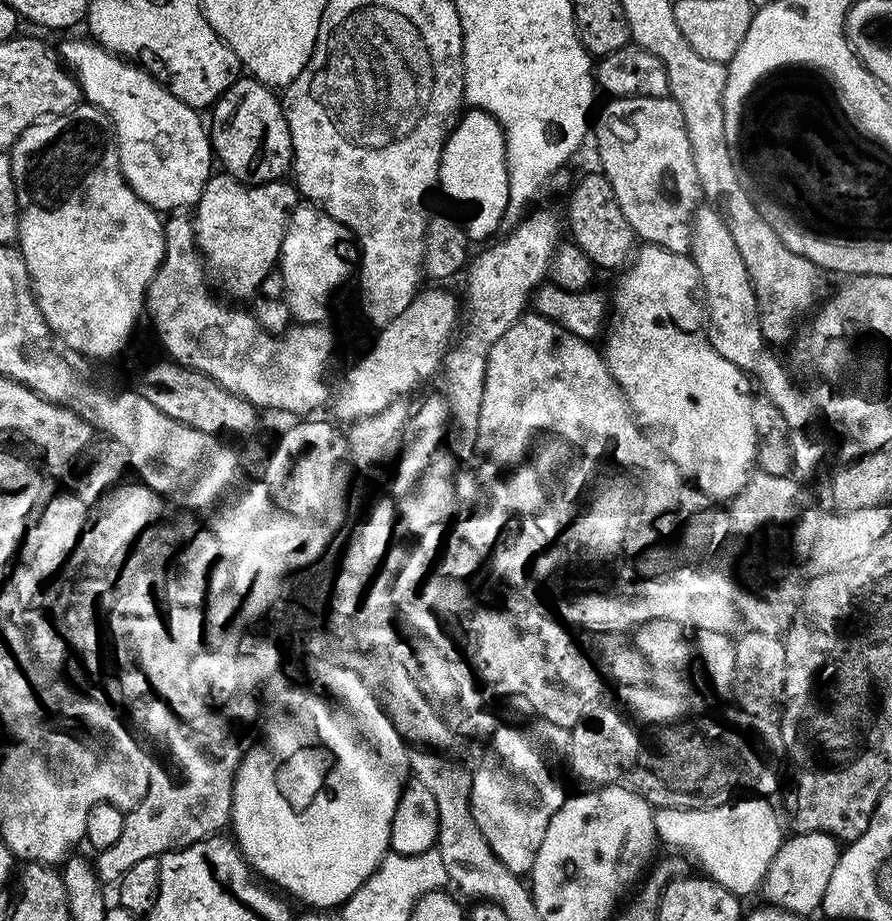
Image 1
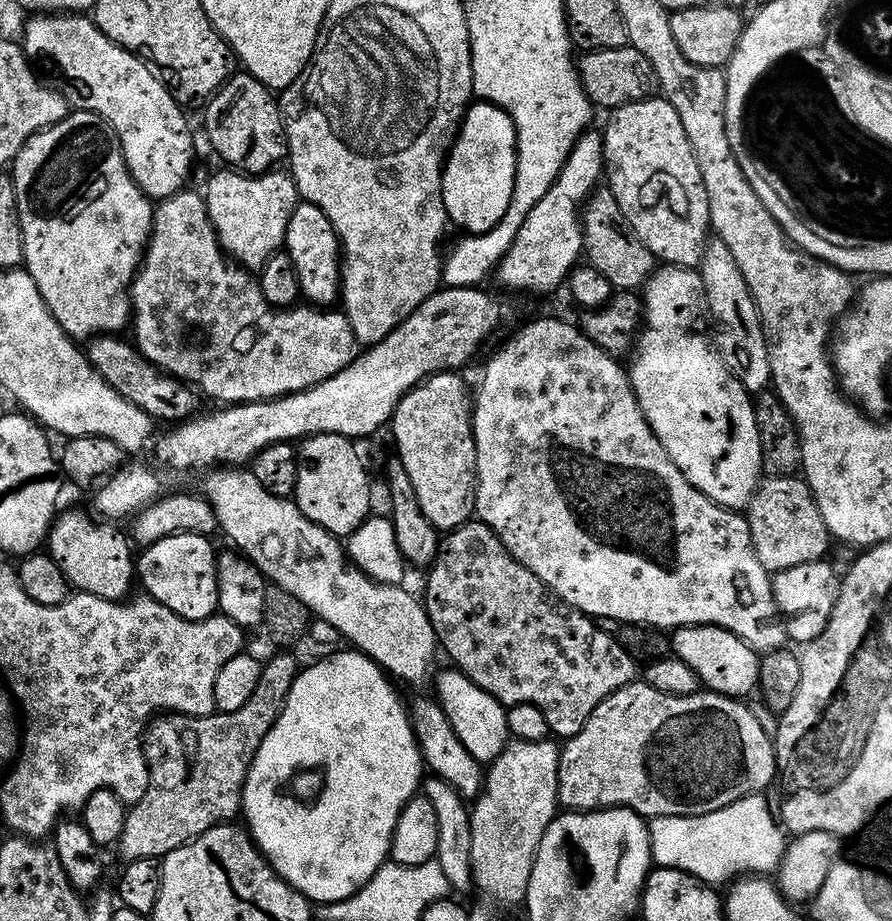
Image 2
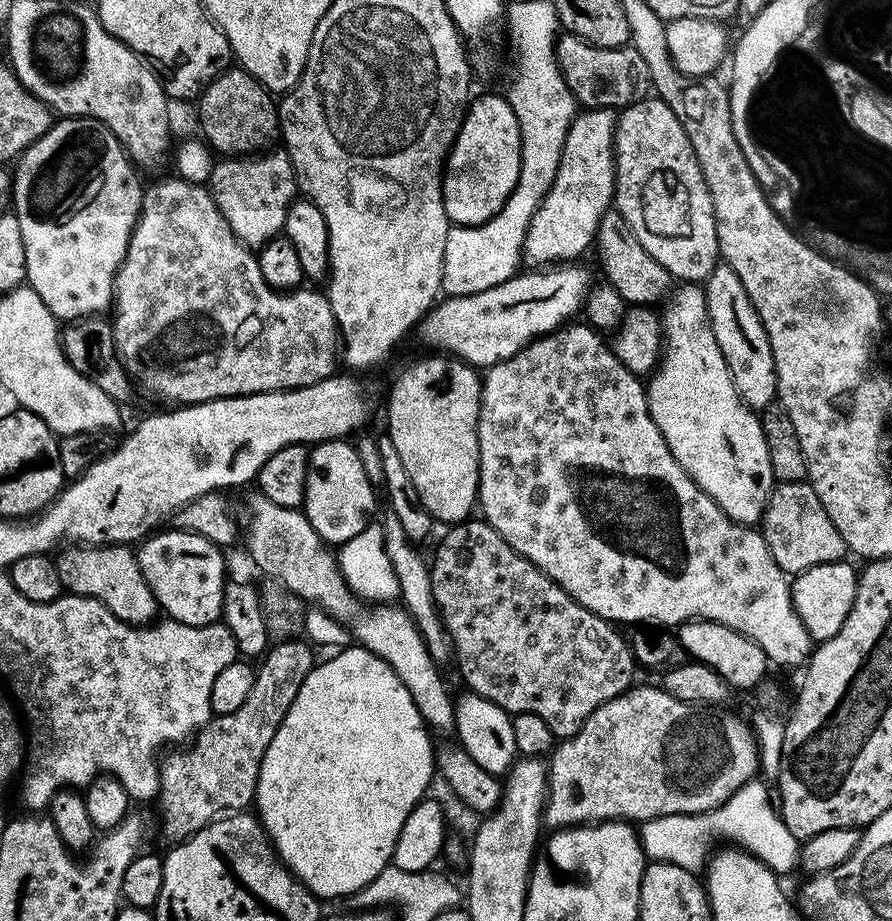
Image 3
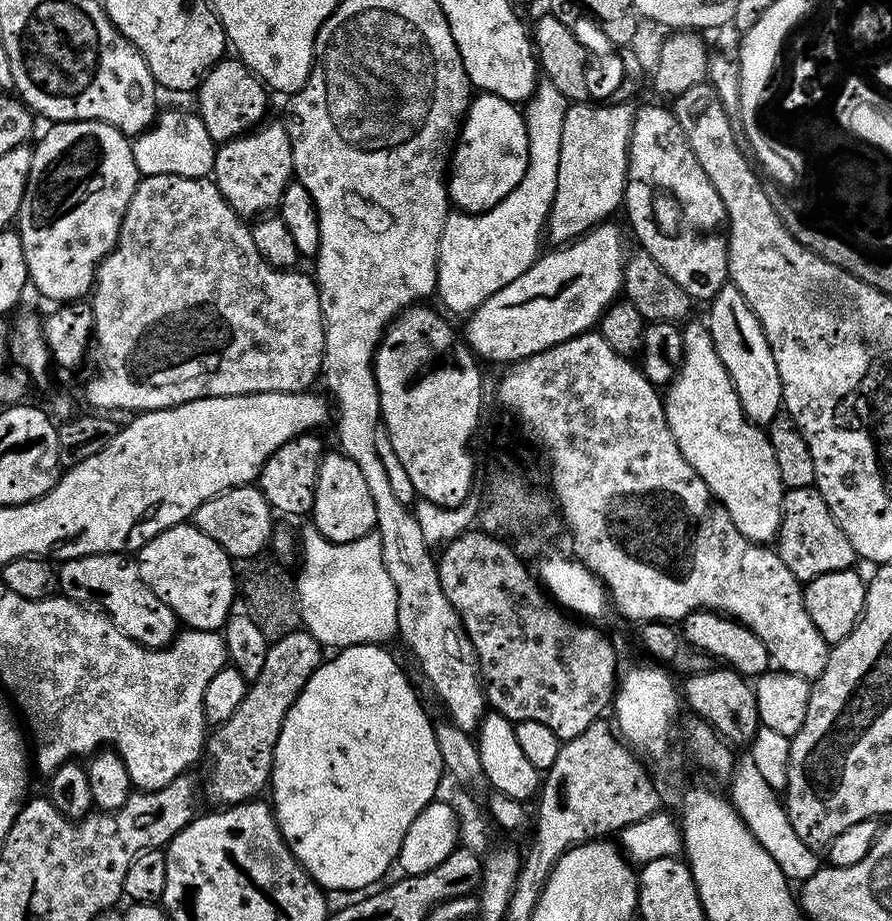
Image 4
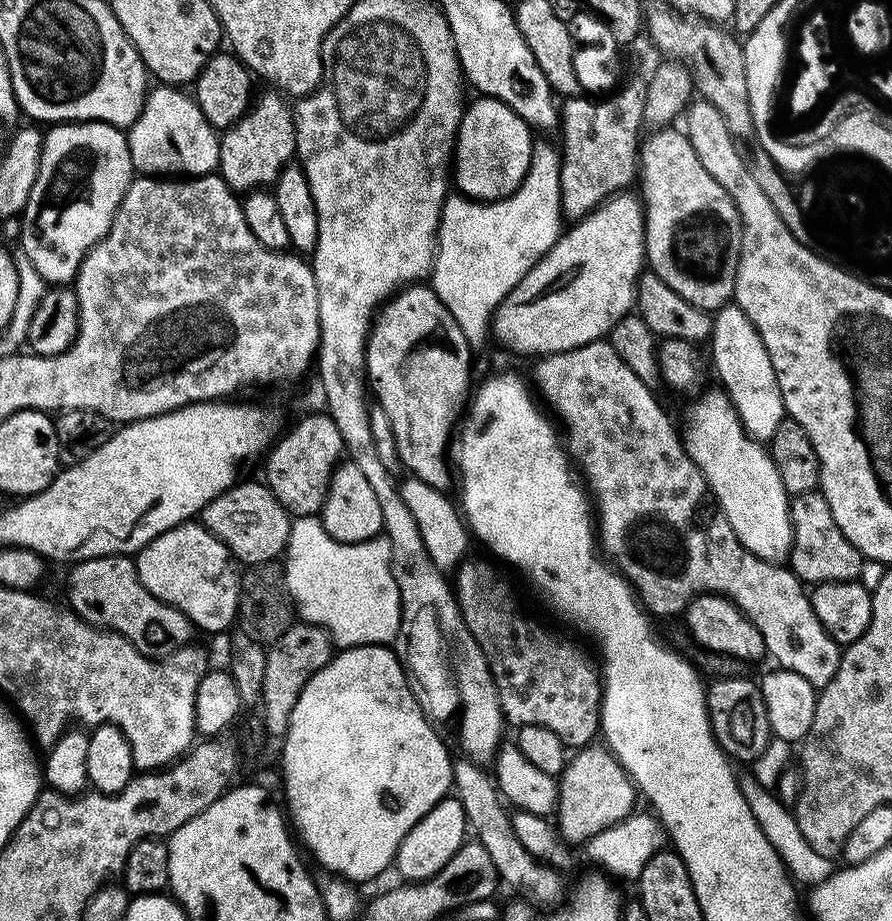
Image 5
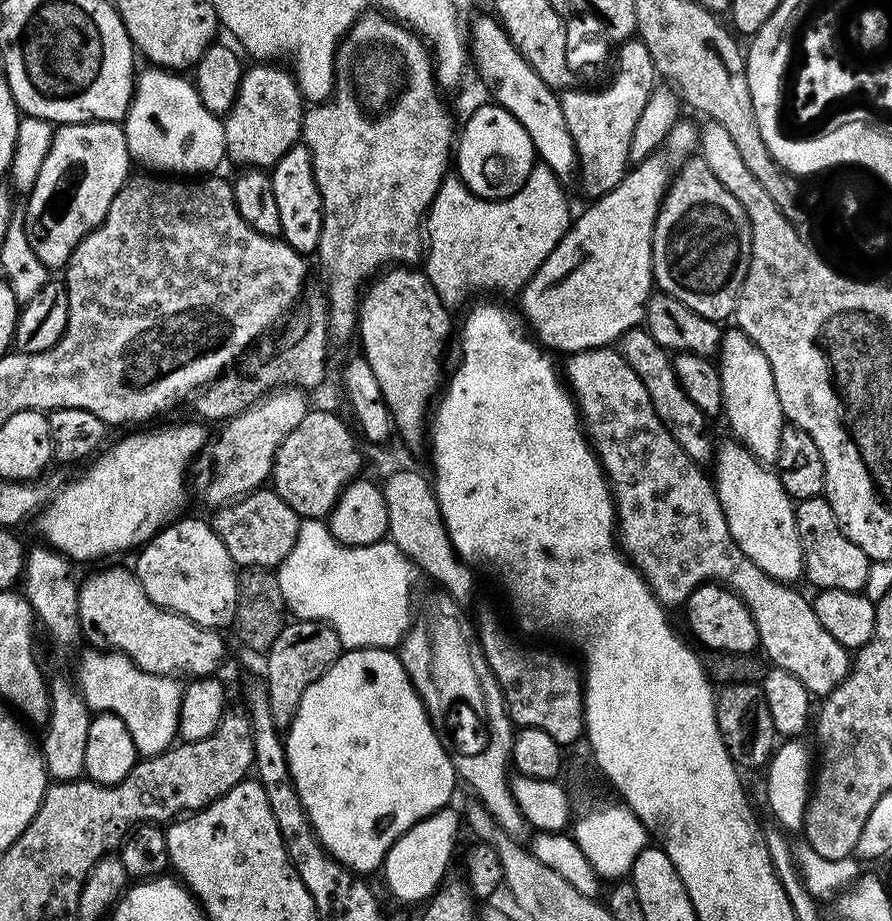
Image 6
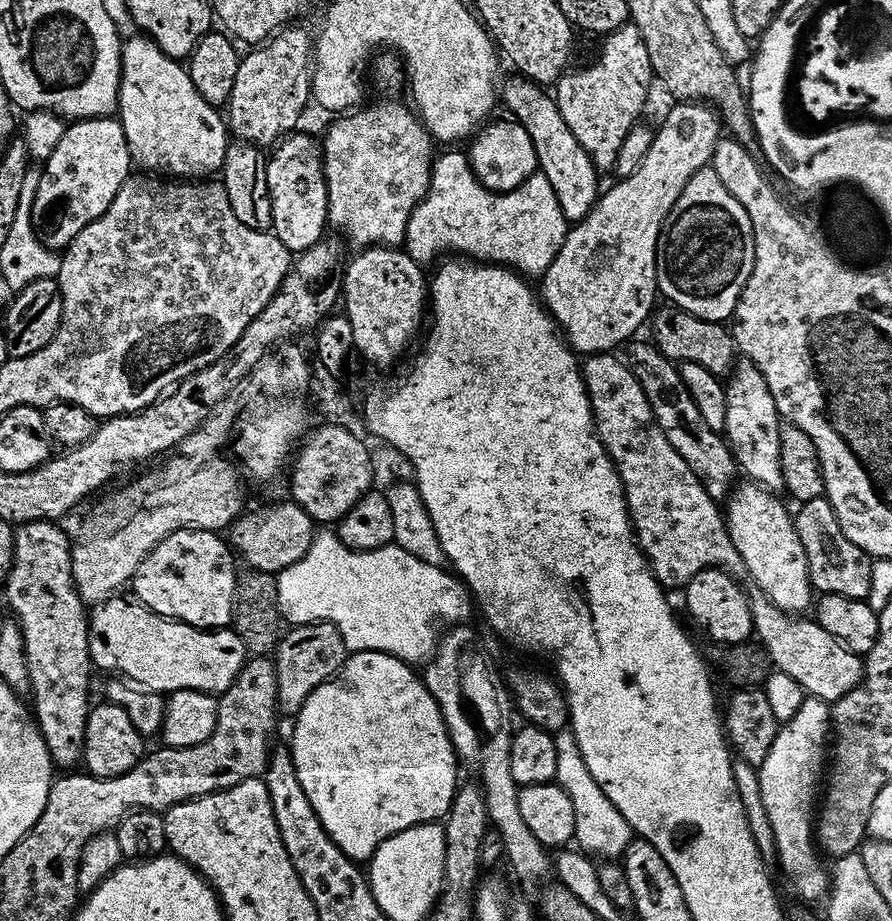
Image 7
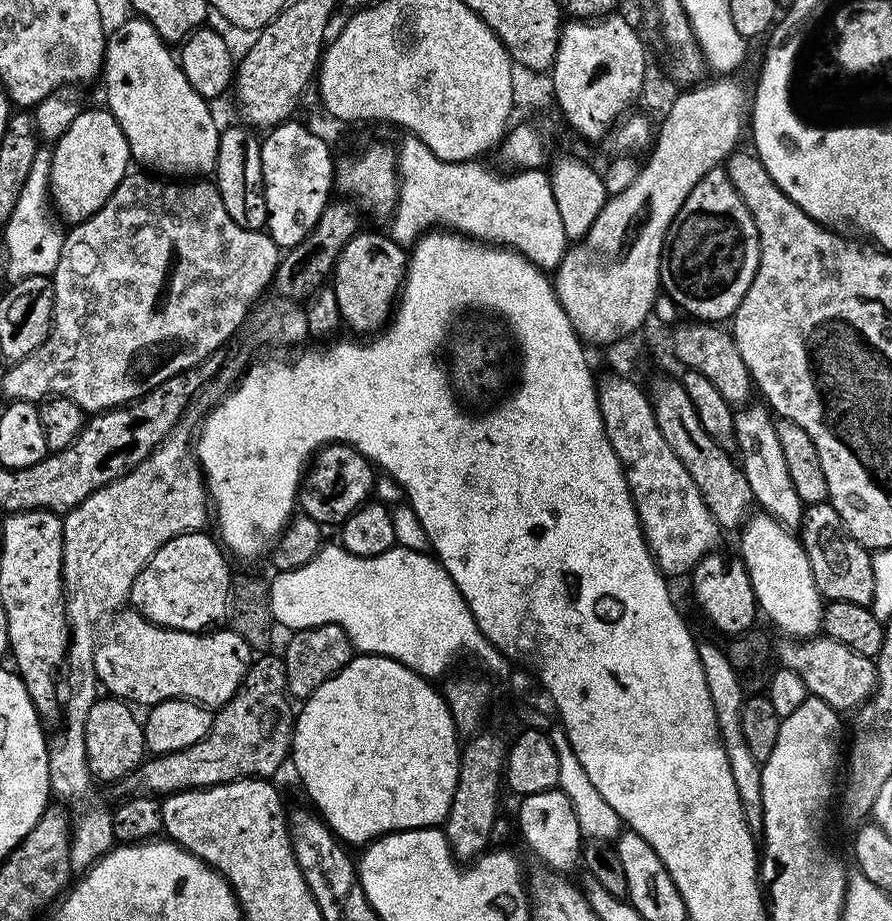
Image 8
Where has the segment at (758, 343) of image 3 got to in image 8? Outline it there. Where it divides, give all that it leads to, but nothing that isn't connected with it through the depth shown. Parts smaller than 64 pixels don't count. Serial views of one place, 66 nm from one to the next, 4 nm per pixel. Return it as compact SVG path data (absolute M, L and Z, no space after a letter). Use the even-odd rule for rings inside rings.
M752 402L743 410L737 411L735 418L735 447L740 448L738 462L742 467L746 482L750 482L753 501L759 507L761 504L764 507L761 509L767 515L773 516L783 528L799 529L800 520L804 517L806 506L798 498L798 493L794 491L794 485L790 482L790 474L786 471L786 461L784 455L782 455L782 446L778 442L776 420L773 413L763 403Z

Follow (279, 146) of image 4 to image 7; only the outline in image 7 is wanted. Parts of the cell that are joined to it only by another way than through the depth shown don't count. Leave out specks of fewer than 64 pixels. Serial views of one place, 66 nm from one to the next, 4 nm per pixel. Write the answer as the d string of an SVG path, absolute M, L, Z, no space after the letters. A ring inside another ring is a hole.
M285 26L240 57L234 90L226 105L227 131L236 140L257 146L275 145L297 131L300 115L310 104L314 71L314 36L304 28Z

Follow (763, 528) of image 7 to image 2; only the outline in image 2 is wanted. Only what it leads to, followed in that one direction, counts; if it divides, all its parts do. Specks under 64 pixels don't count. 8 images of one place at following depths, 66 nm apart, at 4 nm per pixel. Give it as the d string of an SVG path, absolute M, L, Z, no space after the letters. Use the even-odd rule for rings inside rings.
M657 267L642 289L642 301L642 327L634 340L632 365L628 364L626 371L628 383L632 385L650 430L679 466L680 473L699 492L723 508L747 509L762 479L762 450L754 400L724 365L720 349L710 335L708 295L699 271L696 268Z

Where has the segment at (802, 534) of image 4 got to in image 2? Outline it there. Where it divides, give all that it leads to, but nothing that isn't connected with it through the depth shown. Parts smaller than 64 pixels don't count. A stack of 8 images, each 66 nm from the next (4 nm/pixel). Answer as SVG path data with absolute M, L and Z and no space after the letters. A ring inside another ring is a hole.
M768 476L761 479L759 488L746 509L746 519L752 531L756 552L769 573L775 574L790 566L802 566L827 557L830 533L822 510L810 490L808 481L795 476Z

